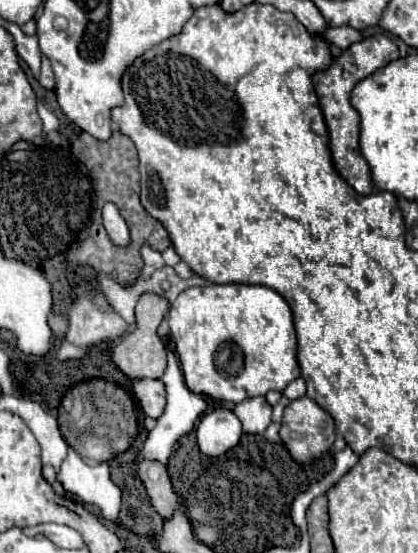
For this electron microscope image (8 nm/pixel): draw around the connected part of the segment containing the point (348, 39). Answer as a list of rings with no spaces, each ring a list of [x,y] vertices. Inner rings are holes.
[[[342,25],[342,27],[326,27],[326,29],[322,31],[322,35],[324,35],[326,41],[334,43],[334,45],[340,47],[340,49],[346,49],[348,45],[352,45],[352,43],[356,43],[356,41],[362,39],[356,29],[346,27],[346,25]]]

